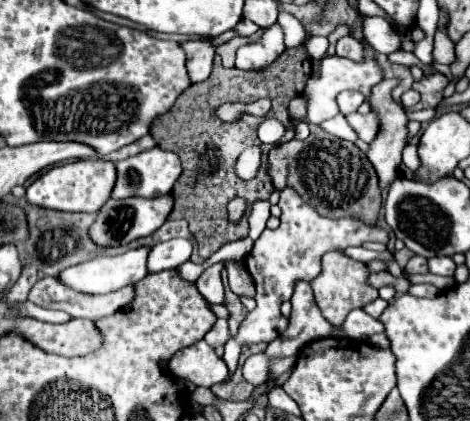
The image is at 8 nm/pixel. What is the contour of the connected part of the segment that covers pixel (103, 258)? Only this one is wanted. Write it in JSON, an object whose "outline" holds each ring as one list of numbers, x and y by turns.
{"outline":[[135,241,126,245,106,247,104,251,100,251,94,259,76,265,76,267,68,267,60,273,60,279,82,293,92,293,92,295,106,295,112,291,118,291,126,285,134,285,138,279,144,279,148,275,146,269,146,259,150,253,150,246,139,246]]}

